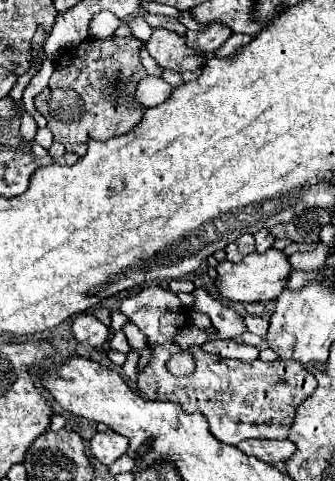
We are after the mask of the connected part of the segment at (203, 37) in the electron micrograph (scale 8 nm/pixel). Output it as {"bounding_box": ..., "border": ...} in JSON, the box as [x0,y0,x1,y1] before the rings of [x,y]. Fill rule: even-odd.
{"bounding_box":[185,26,231,54],"border":[[[205,26],[199,32],[187,30],[185,40],[187,40],[189,48],[195,48],[195,50],[209,54],[209,52],[219,50],[227,42],[229,36],[231,36],[231,30],[227,26]]]}

